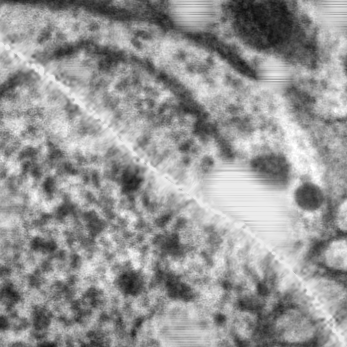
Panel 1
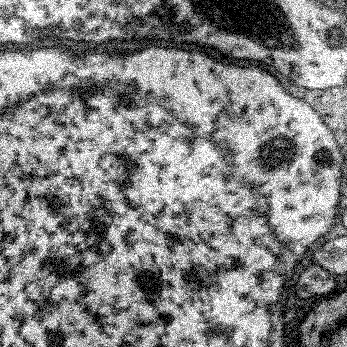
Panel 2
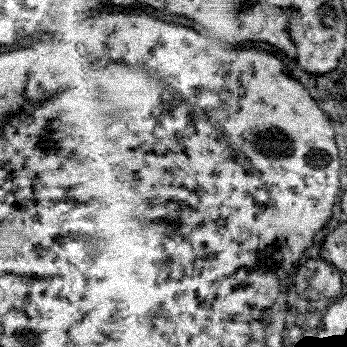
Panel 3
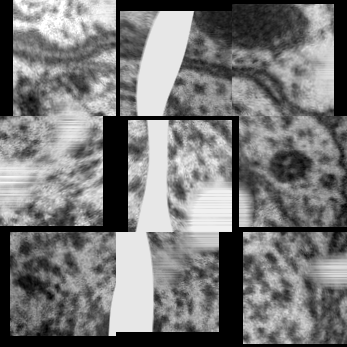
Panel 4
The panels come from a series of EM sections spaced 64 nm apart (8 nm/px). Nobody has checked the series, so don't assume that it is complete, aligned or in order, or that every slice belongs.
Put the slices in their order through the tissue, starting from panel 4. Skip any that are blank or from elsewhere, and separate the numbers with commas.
4, 2, 1, 3

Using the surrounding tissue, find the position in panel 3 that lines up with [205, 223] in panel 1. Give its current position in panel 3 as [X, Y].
[209, 204]

